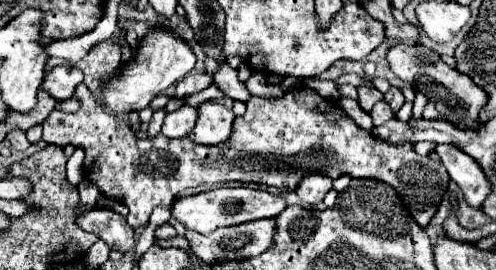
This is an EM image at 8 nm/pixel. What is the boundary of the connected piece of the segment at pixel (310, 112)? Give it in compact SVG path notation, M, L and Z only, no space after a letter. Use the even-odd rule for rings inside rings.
M81 83L77 87L77 97L81 97L81 109L77 113L63 113L53 111L43 121L43 139L53 145L73 145L81 147L85 151L83 159L83 171L89 183L93 183L105 197L111 197L119 203L125 203L129 207L127 223L131 227L141 227L149 221L149 215L153 207L171 207L177 195L187 187L197 187L203 183L259 183L259 185L271 185L279 191L295 191L299 181L311 173L321 173L331 179L337 179L345 173L351 177L371 177L389 183L399 191L399 197L403 203L407 203L407 209L411 211L413 219L419 223L419 227L427 227L431 217L435 215L447 187L449 187L449 175L445 169L427 169L427 157L417 155L413 151L411 143L405 145L389 145L375 139L369 131L363 131L357 127L337 105L333 99L323 99L311 89L291 89L281 99L261 99L251 97L247 101L247 111L243 117L235 119L235 133L231 139L223 145L209 147L209 145L197 145L189 137L169 139L165 135L157 135L151 139L137 139L135 133L129 129L129 125L107 111L99 107L97 97L91 95L91 91Z

